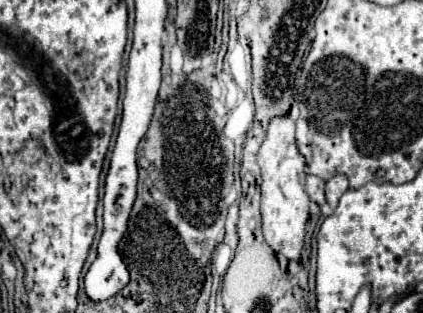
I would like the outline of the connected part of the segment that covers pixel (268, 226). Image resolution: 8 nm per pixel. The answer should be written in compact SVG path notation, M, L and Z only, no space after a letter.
M275 117L257 153L261 167L261 233L269 247L289 261L301 261L305 225L309 221L309 195L305 193L305 157L295 143L295 123L291 117Z

